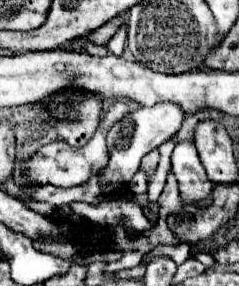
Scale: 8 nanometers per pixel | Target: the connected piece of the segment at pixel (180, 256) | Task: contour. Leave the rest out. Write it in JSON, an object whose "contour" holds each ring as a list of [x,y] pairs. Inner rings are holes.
{"contour":[[[155,246],[149,254],[143,256],[143,264],[149,264],[157,256],[165,256],[171,258],[177,266],[181,266],[189,258],[189,250],[191,250],[189,246]]]}

